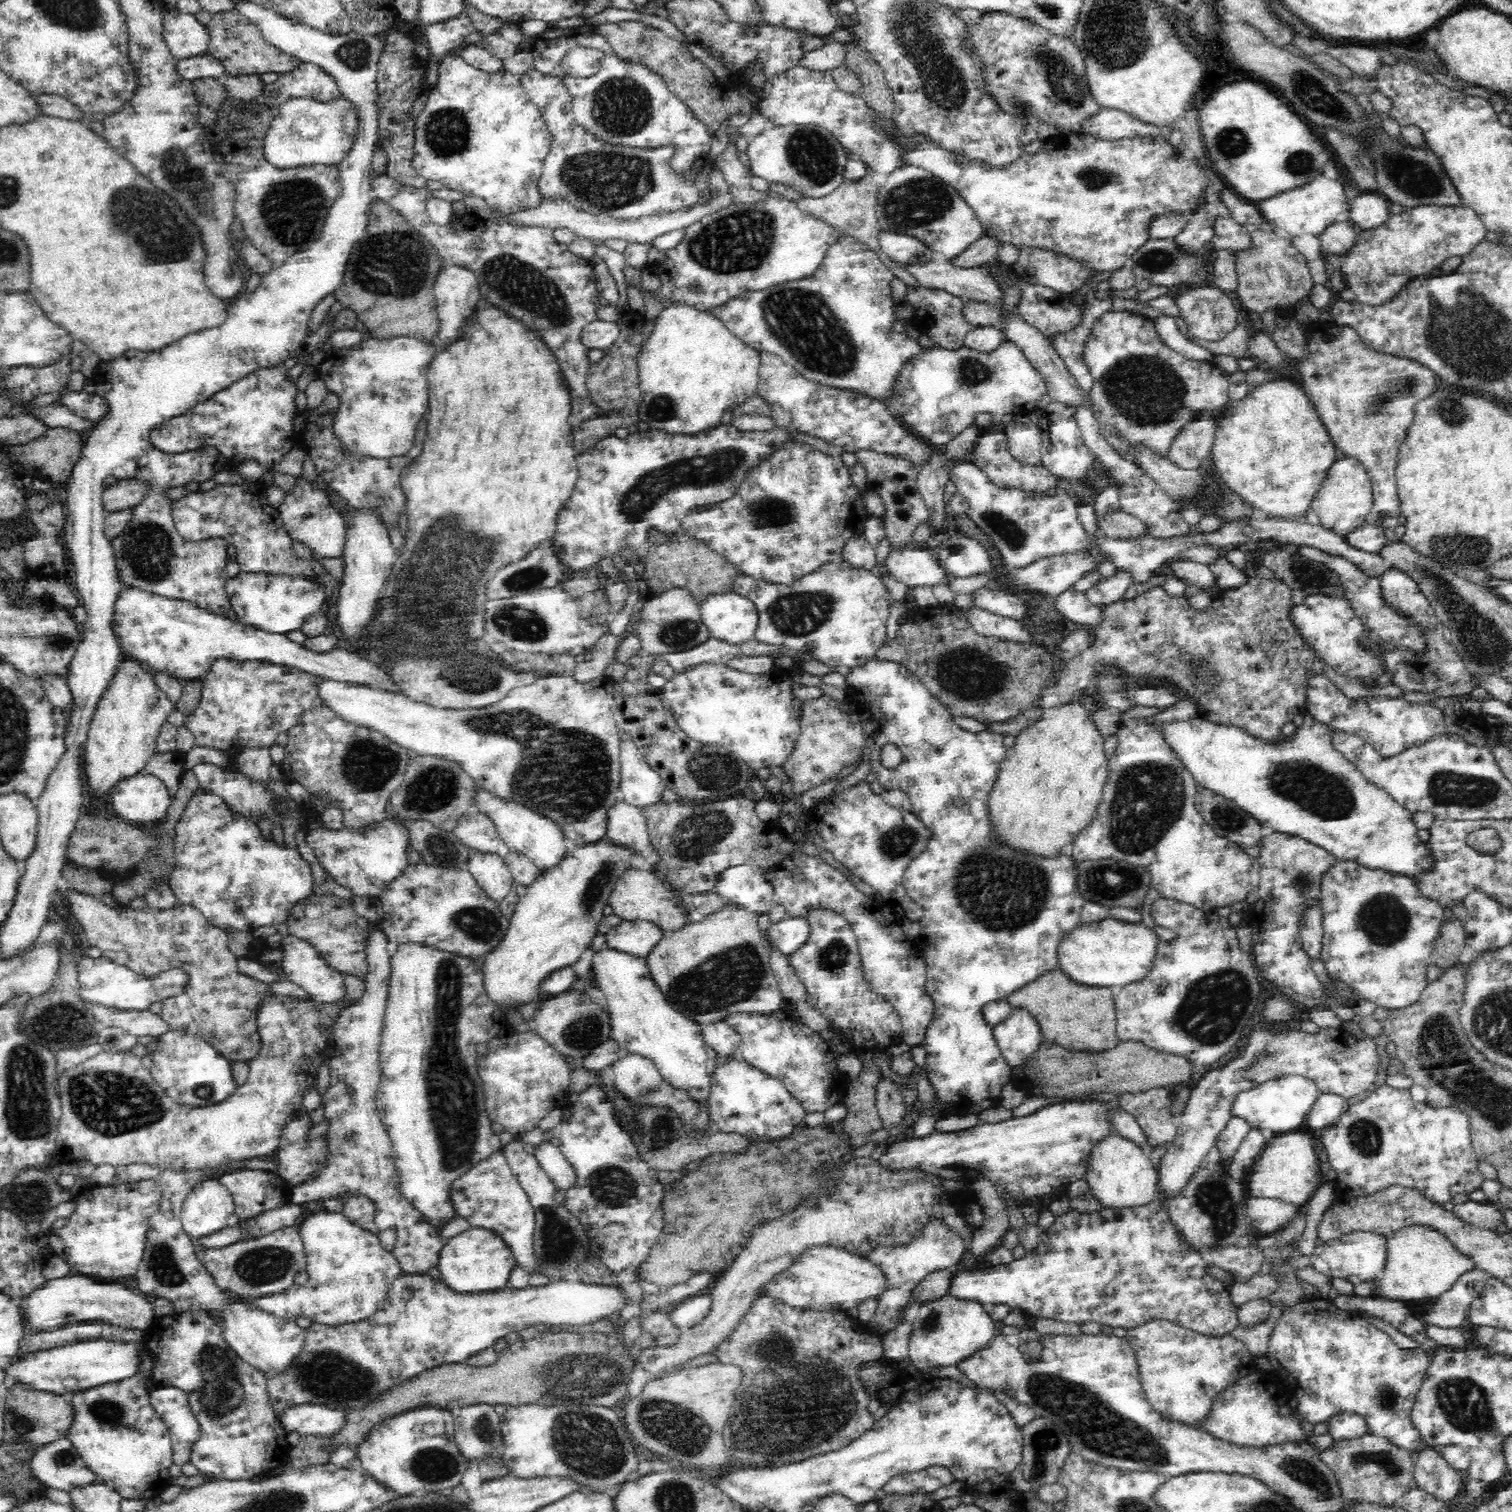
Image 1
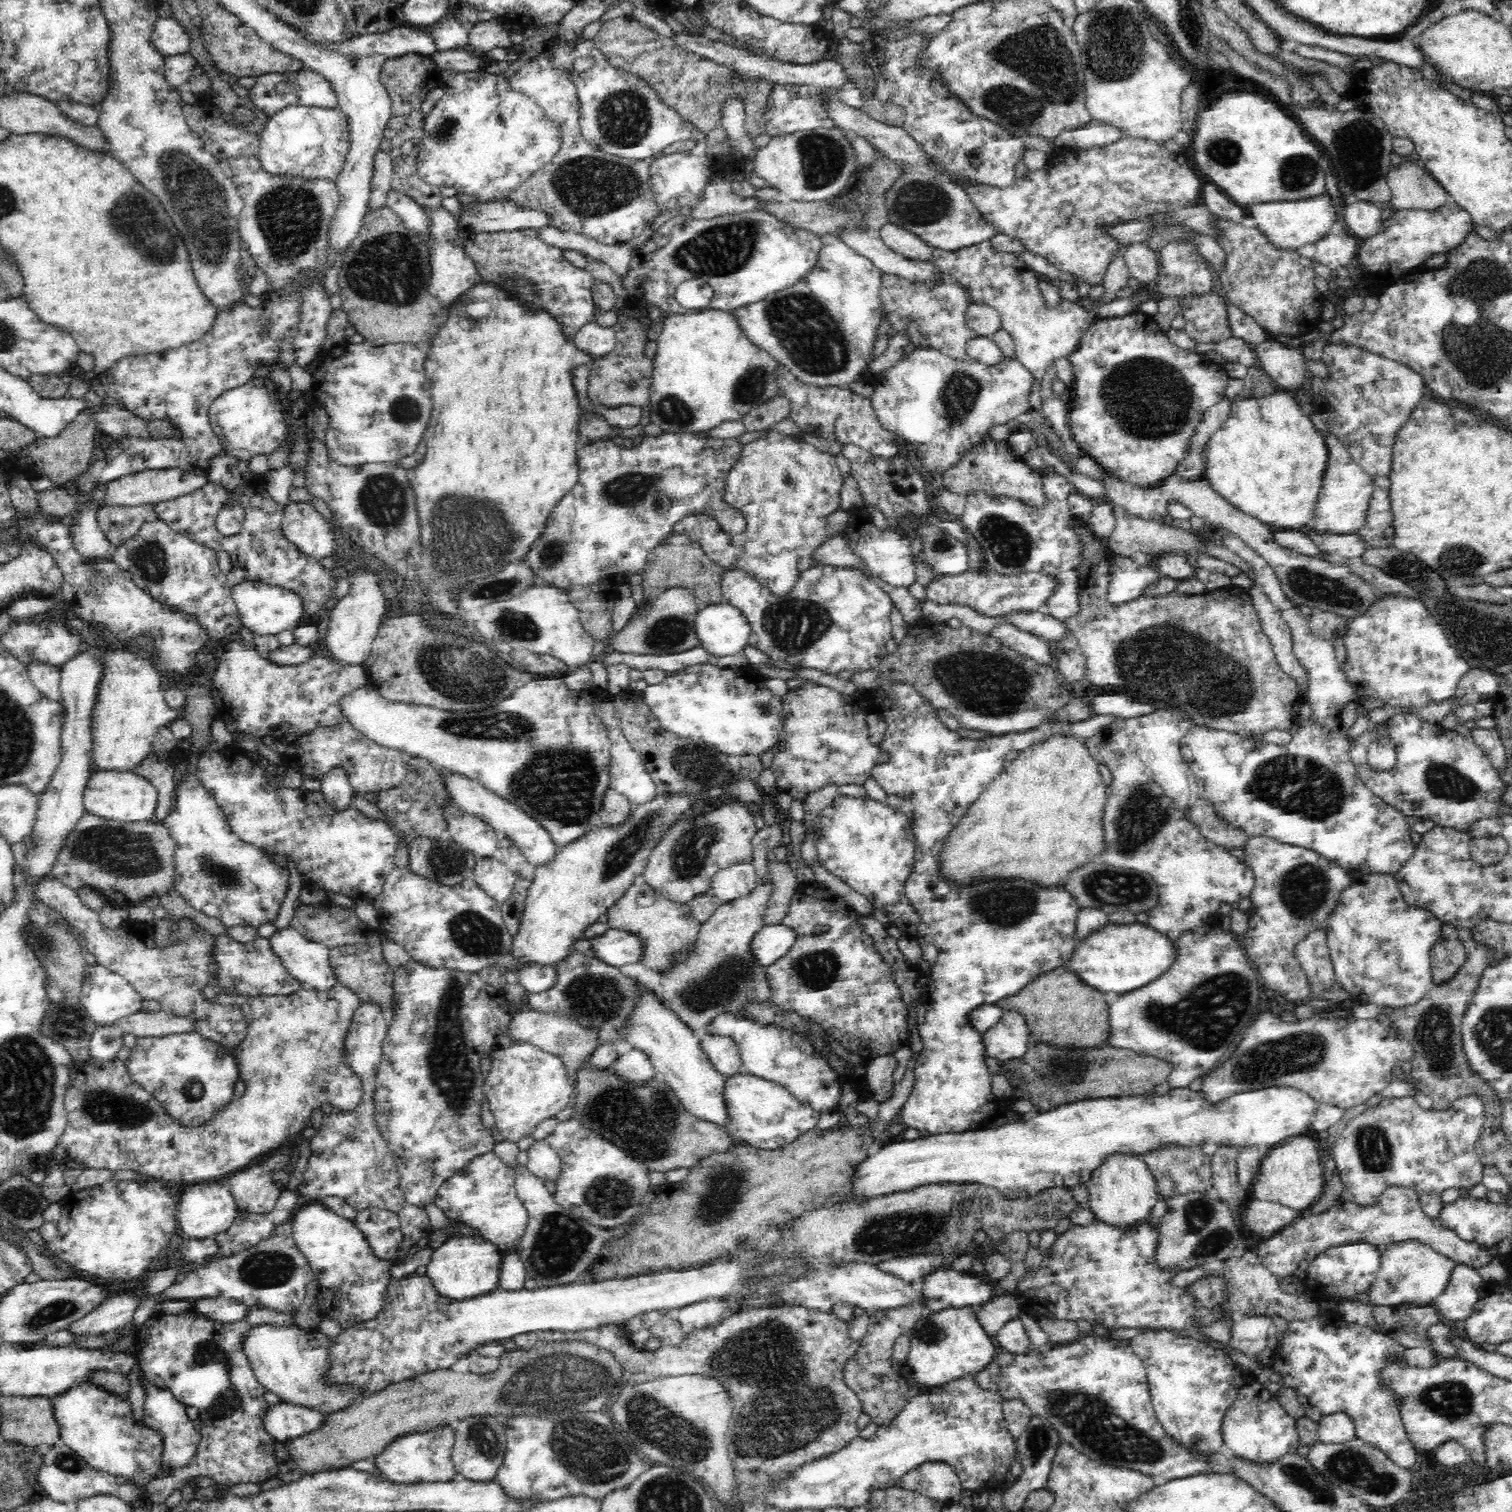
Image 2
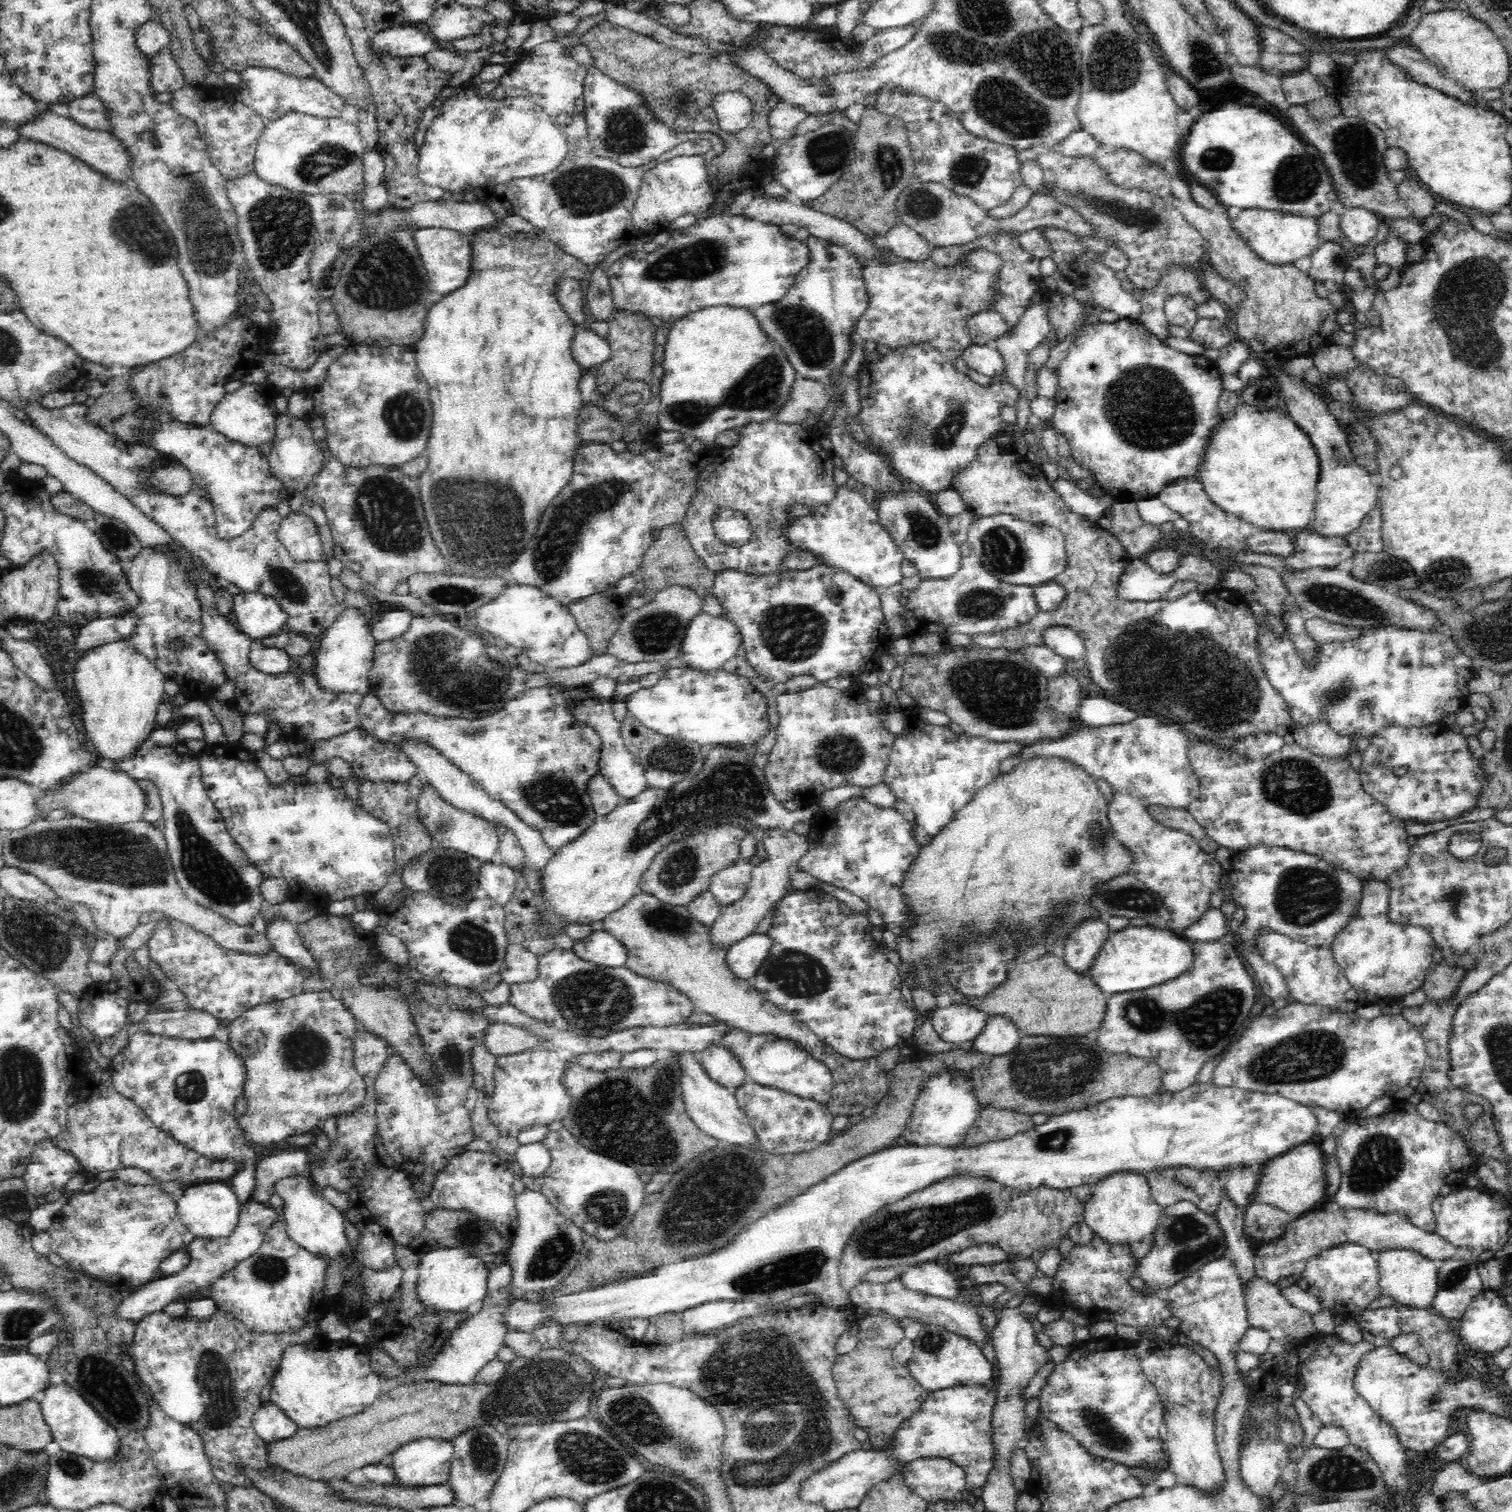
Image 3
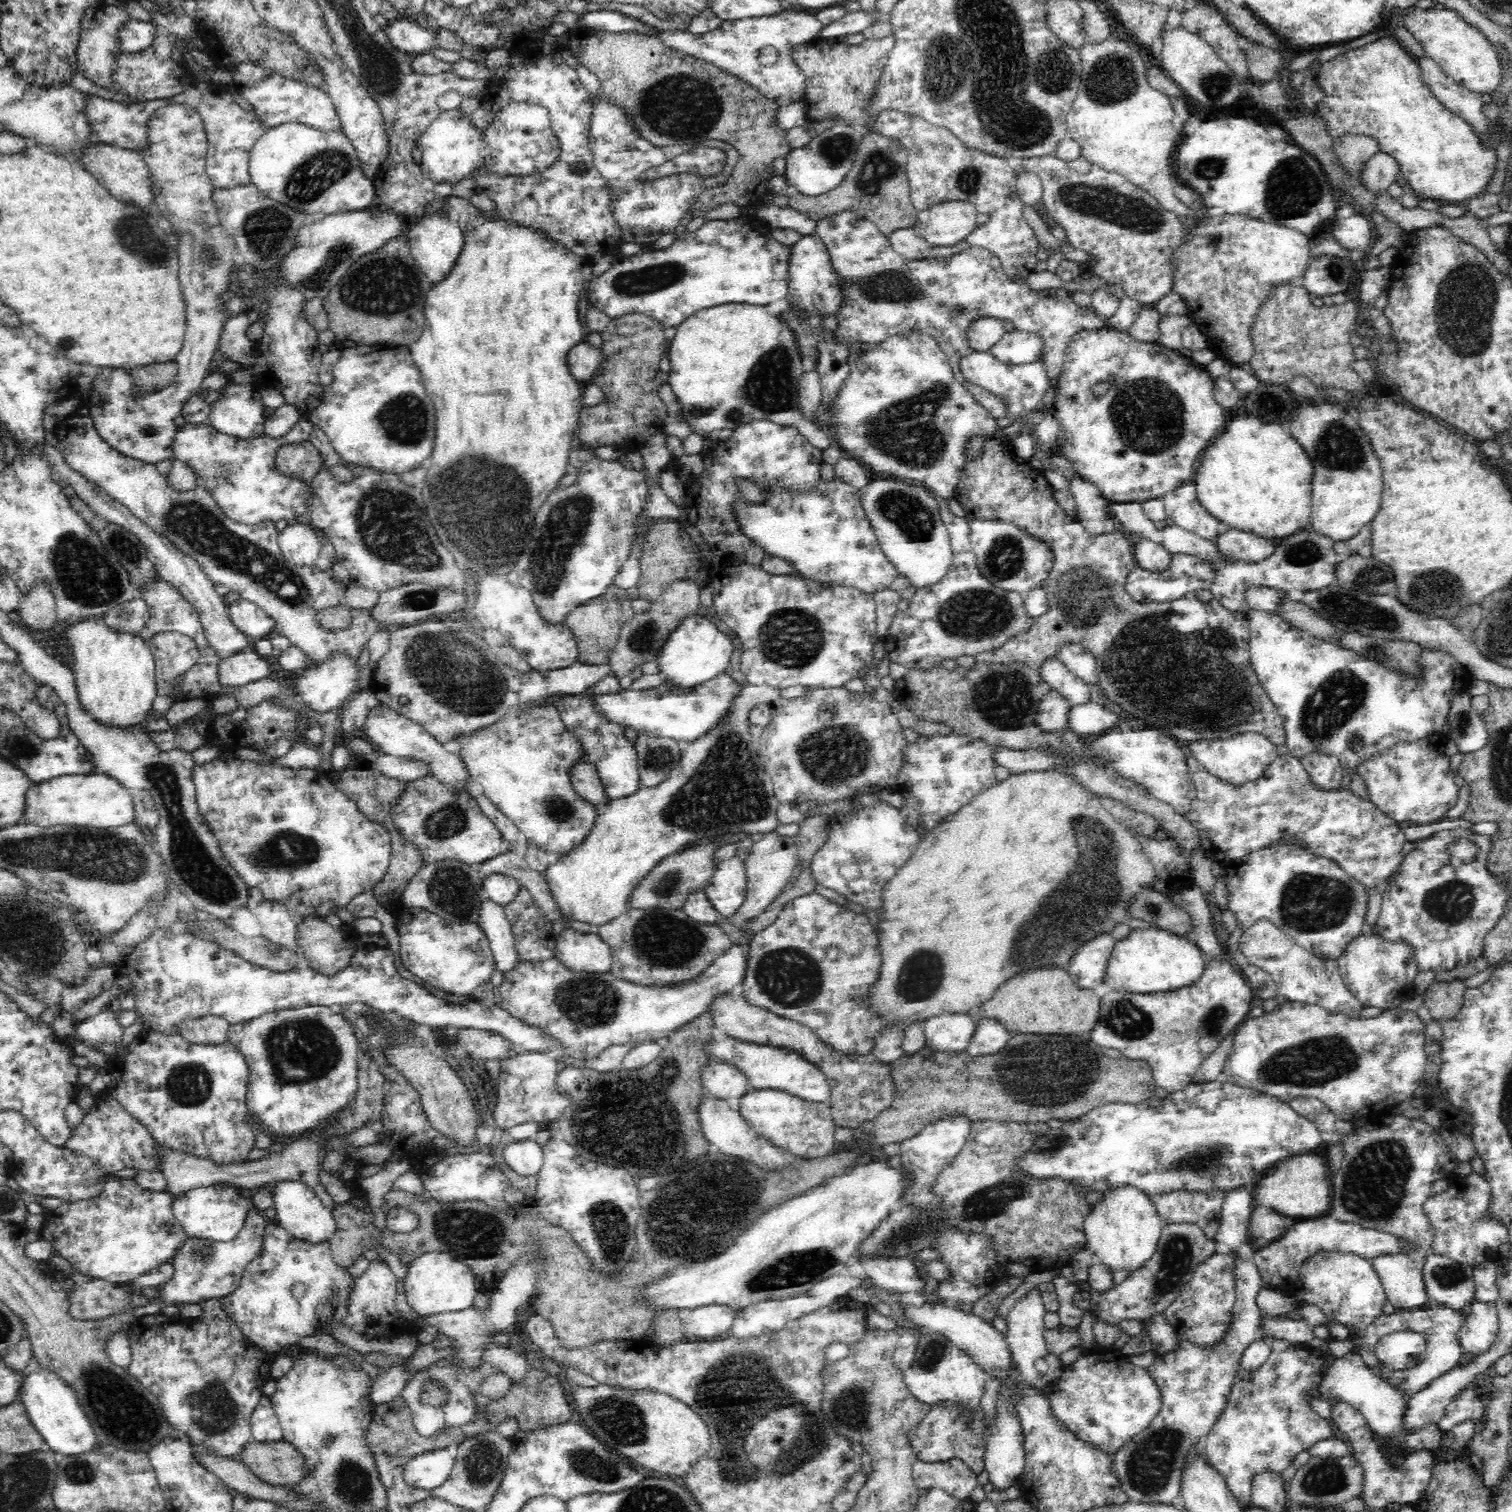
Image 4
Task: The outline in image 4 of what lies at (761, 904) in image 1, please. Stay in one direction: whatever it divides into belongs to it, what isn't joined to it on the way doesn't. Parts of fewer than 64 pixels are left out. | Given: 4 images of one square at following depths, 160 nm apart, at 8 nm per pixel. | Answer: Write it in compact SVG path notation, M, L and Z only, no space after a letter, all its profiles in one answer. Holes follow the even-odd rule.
M735 856L718 862L718 870L704 892L719 916L728 918L744 902L747 893L745 861Z

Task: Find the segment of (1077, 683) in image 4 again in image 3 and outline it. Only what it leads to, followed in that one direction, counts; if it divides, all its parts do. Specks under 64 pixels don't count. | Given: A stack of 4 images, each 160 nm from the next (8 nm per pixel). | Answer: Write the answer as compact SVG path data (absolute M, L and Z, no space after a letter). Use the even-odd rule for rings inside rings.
M1030 643L1019 648L1030 664L1049 680L1066 672L1066 658L1056 654L1052 649L1042 643Z

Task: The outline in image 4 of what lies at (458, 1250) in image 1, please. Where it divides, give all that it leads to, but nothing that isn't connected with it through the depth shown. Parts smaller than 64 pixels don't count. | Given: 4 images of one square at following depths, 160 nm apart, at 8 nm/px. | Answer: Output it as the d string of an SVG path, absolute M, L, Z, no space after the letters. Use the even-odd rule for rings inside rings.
M428 1252L408 1264L404 1278L407 1302L422 1318L434 1314L456 1313L474 1306L478 1294L476 1275L464 1261L450 1253Z

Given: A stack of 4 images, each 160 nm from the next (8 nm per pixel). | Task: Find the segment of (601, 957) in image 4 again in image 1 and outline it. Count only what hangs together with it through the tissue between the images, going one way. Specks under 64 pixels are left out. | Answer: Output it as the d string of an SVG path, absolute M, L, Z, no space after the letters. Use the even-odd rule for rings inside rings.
M622 919L605 934L605 937L608 946L644 957L667 933L658 923L654 923L650 919Z

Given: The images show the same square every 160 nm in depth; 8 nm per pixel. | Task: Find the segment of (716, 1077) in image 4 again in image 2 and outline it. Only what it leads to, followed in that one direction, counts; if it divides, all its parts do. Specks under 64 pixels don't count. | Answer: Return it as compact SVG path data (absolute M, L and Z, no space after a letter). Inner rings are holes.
M706 1032L700 1033L700 1040L704 1053L720 1073L727 1077L741 1070L740 1046L732 1038Z

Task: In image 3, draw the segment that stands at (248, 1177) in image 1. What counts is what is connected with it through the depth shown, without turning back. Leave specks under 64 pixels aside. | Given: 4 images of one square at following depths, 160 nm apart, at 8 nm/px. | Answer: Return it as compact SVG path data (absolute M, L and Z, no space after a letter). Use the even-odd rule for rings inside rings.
M299 1148L265 1154L256 1164L256 1182L249 1200L266 1205L276 1194L276 1181L284 1178L284 1174L303 1176L308 1170L309 1160L308 1152Z

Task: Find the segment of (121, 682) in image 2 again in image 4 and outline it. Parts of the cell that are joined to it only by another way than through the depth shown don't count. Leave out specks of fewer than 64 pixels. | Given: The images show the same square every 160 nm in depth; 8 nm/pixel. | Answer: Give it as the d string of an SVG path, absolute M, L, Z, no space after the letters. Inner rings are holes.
M103 620L80 622L66 630L73 658L81 709L105 728L143 728L158 696L155 660L148 644L136 633L116 633Z

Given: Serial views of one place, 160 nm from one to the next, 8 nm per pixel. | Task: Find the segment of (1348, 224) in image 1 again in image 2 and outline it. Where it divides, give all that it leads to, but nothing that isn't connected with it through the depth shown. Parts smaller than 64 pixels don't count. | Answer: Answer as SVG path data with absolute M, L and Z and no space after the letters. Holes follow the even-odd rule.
M1343 228L1338 234L1328 233L1315 242L1316 253L1313 260L1327 265L1335 272L1340 266L1346 267L1357 256L1360 239Z

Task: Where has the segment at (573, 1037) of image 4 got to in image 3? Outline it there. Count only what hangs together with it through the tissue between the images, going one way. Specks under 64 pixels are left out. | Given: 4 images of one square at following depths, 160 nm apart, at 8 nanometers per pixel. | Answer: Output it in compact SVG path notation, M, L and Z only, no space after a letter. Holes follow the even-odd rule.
M766 931L754 932L747 935L744 940L736 942L726 953L726 961L730 969L740 978L752 981L760 966L766 962L772 948L774 937ZM556 947L545 952L538 969L538 980L509 985L508 1003L557 1030L574 1031L581 1036L608 1036L638 1026L678 1025L696 1011L685 994L668 983L636 974L626 965L612 968L588 962L572 949Z

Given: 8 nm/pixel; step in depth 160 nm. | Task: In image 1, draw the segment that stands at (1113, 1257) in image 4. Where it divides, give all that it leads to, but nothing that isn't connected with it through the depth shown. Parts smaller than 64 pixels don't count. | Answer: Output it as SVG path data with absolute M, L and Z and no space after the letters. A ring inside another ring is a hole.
M1110 1133L1093 1144L1089 1152L1086 1172L1090 1191L1100 1199L1102 1206L1131 1207L1156 1201L1159 1190L1158 1170L1150 1158L1142 1152L1140 1145L1116 1133Z

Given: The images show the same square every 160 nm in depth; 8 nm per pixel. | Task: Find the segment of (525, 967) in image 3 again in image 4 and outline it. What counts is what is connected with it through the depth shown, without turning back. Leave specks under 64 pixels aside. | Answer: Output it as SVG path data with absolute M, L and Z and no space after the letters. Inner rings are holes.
M484 900L481 903L478 921L482 929L488 933L497 969L505 974L516 970L522 960L516 949L511 924L507 922L502 907L491 900Z

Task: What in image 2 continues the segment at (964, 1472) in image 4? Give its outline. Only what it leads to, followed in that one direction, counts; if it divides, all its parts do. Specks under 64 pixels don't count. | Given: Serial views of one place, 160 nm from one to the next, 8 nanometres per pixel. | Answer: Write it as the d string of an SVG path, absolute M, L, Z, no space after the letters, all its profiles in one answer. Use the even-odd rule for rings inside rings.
M928 1462L906 1473L893 1488L906 1489L930 1497L934 1503L960 1502L961 1482L952 1466L944 1462Z

